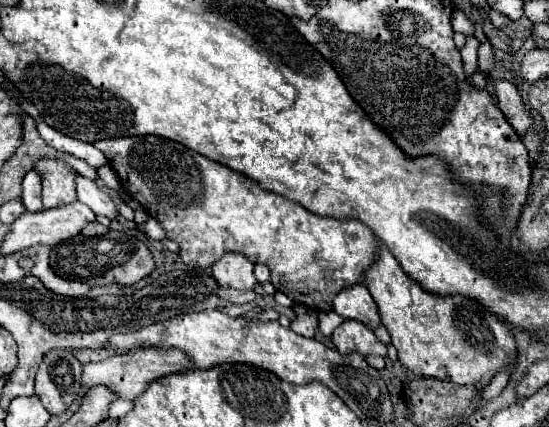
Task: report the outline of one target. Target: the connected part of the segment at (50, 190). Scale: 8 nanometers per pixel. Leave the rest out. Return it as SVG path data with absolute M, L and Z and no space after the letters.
M41 157L35 161L33 169L41 175L45 209L53 209L53 207L61 207L77 201L77 195L75 195L77 173L73 171L71 165L59 159Z

